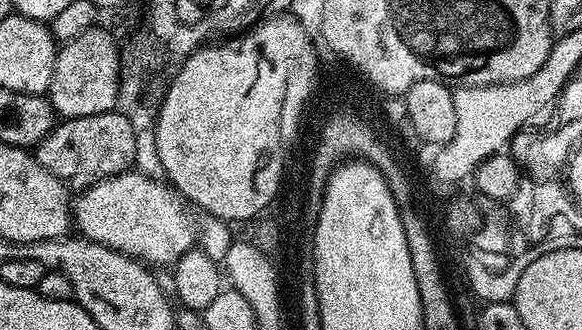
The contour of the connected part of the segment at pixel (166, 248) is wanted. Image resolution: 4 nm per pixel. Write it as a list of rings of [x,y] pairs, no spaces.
[[[129,171],[102,179],[75,198],[74,229],[87,241],[102,243],[141,263],[172,267],[187,249],[193,248],[198,237],[194,217],[192,221],[184,208],[180,194],[163,180]]]

